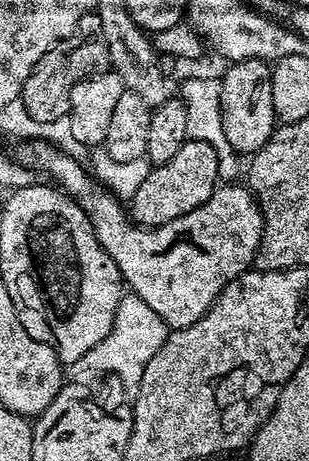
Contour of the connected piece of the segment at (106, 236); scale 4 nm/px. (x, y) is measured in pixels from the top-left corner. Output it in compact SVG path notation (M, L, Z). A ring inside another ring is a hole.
M32 139L25 144L28 145L24 149L25 155L28 156L27 164L33 170L41 169L42 172L49 173L53 177L51 180L82 207L94 227L98 243L108 252L110 259L118 263L118 271L124 277L125 286L135 296L140 297L142 303L149 304L167 323L169 330L185 329L190 327L190 323L198 323L198 319L202 319L202 315L206 315L206 311L216 302L220 292L238 275L247 273L255 262L264 220L260 205L253 197L251 189L243 184L221 184L212 192L210 199L194 207L194 211L186 211L186 215L178 215L178 219L170 219L170 223L145 227L132 220L125 206L124 209L120 206L119 199L110 190L103 189L100 185L92 186L91 175L70 154L40 140Z

